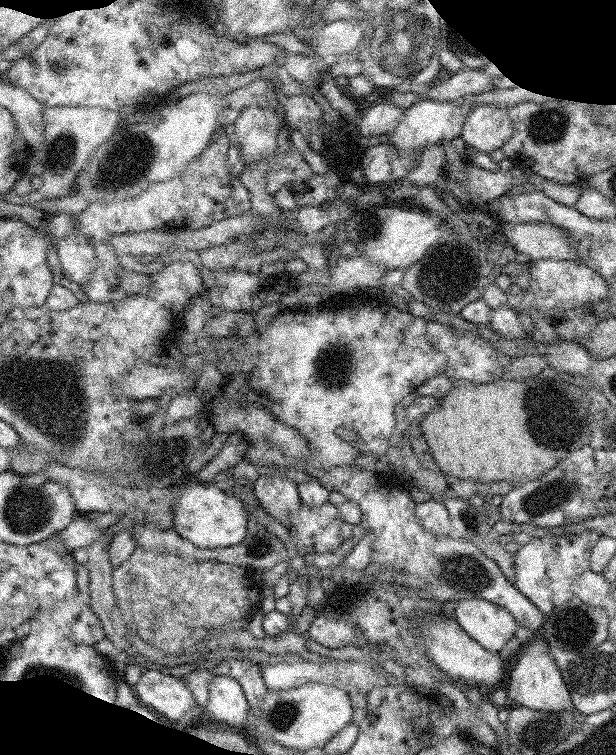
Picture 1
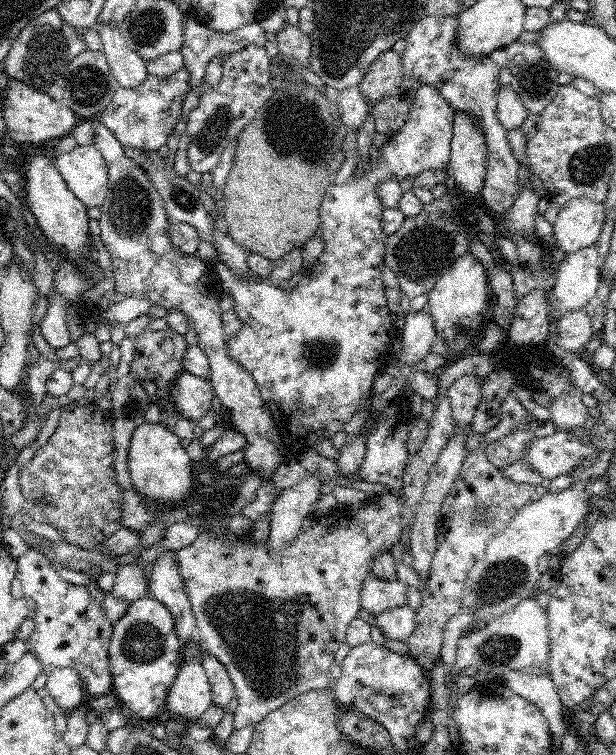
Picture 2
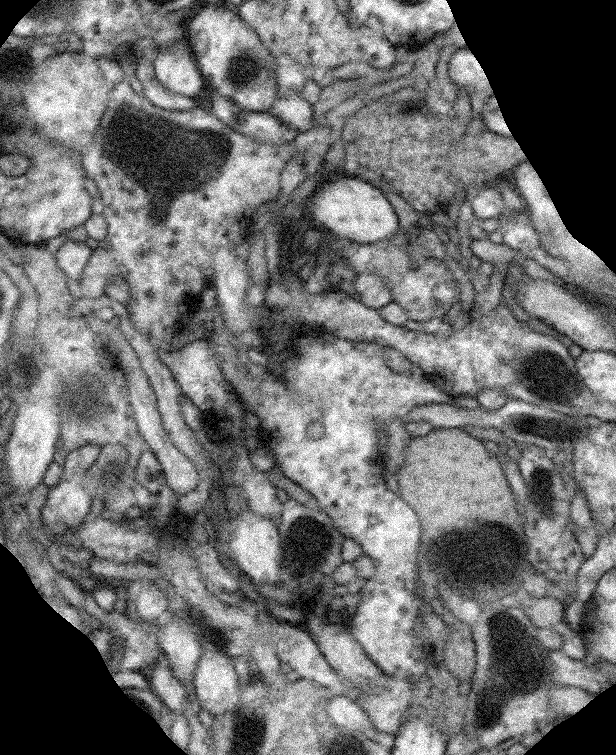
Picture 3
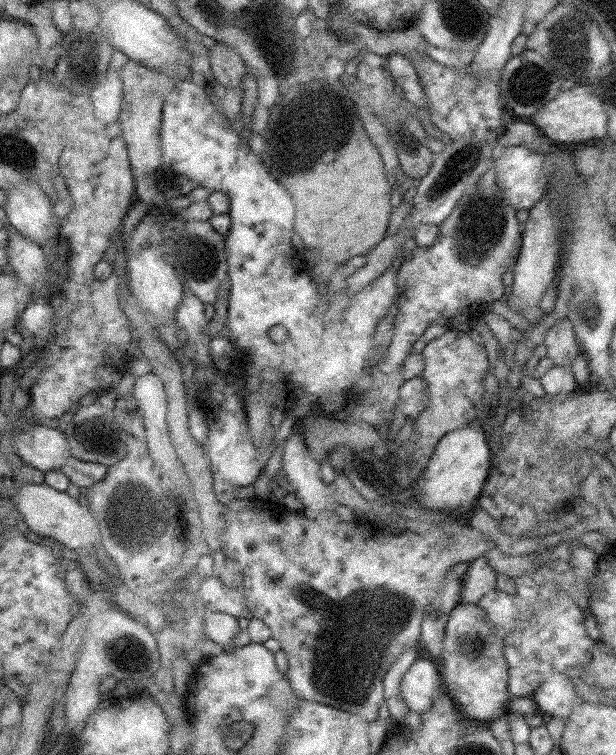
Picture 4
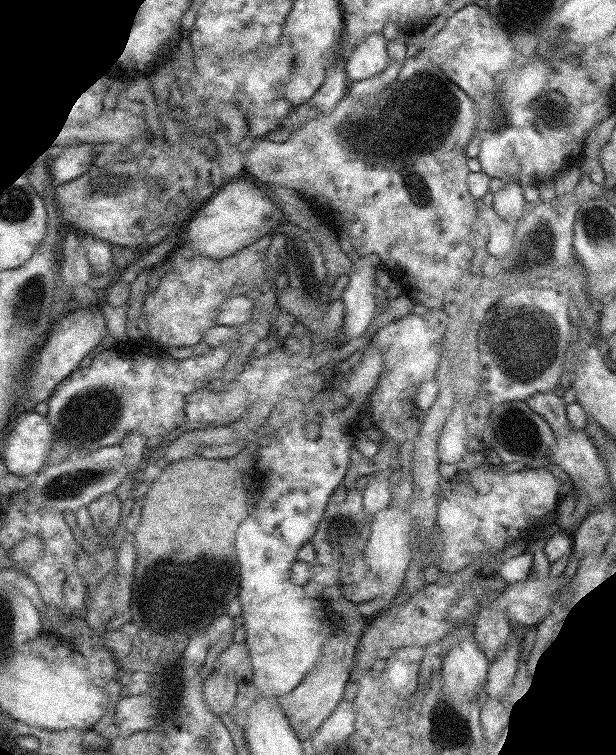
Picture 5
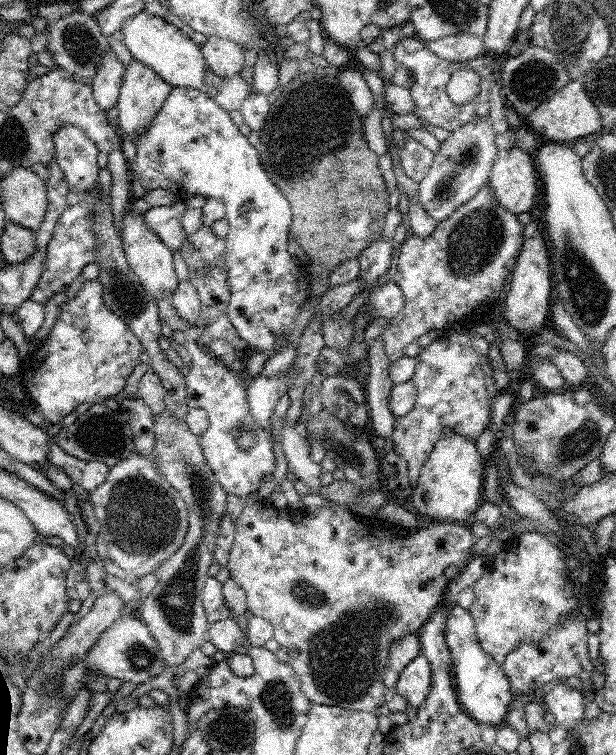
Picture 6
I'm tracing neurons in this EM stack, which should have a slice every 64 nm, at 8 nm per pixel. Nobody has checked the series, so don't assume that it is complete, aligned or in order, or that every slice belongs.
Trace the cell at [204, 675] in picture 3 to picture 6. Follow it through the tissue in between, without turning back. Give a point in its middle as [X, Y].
[24, 195]

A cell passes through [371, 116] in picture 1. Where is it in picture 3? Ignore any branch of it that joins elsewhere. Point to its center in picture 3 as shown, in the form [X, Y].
[152, 604]

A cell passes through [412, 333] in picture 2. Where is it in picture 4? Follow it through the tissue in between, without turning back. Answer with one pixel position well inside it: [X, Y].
[190, 314]

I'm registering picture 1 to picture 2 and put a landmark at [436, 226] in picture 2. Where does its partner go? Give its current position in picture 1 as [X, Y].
[473, 267]

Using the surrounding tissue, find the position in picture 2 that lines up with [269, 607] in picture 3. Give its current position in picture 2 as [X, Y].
[492, 236]

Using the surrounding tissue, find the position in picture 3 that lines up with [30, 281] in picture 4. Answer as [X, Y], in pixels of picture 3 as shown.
[170, 638]

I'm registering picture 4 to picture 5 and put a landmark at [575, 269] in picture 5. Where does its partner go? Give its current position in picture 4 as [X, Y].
[132, 606]

